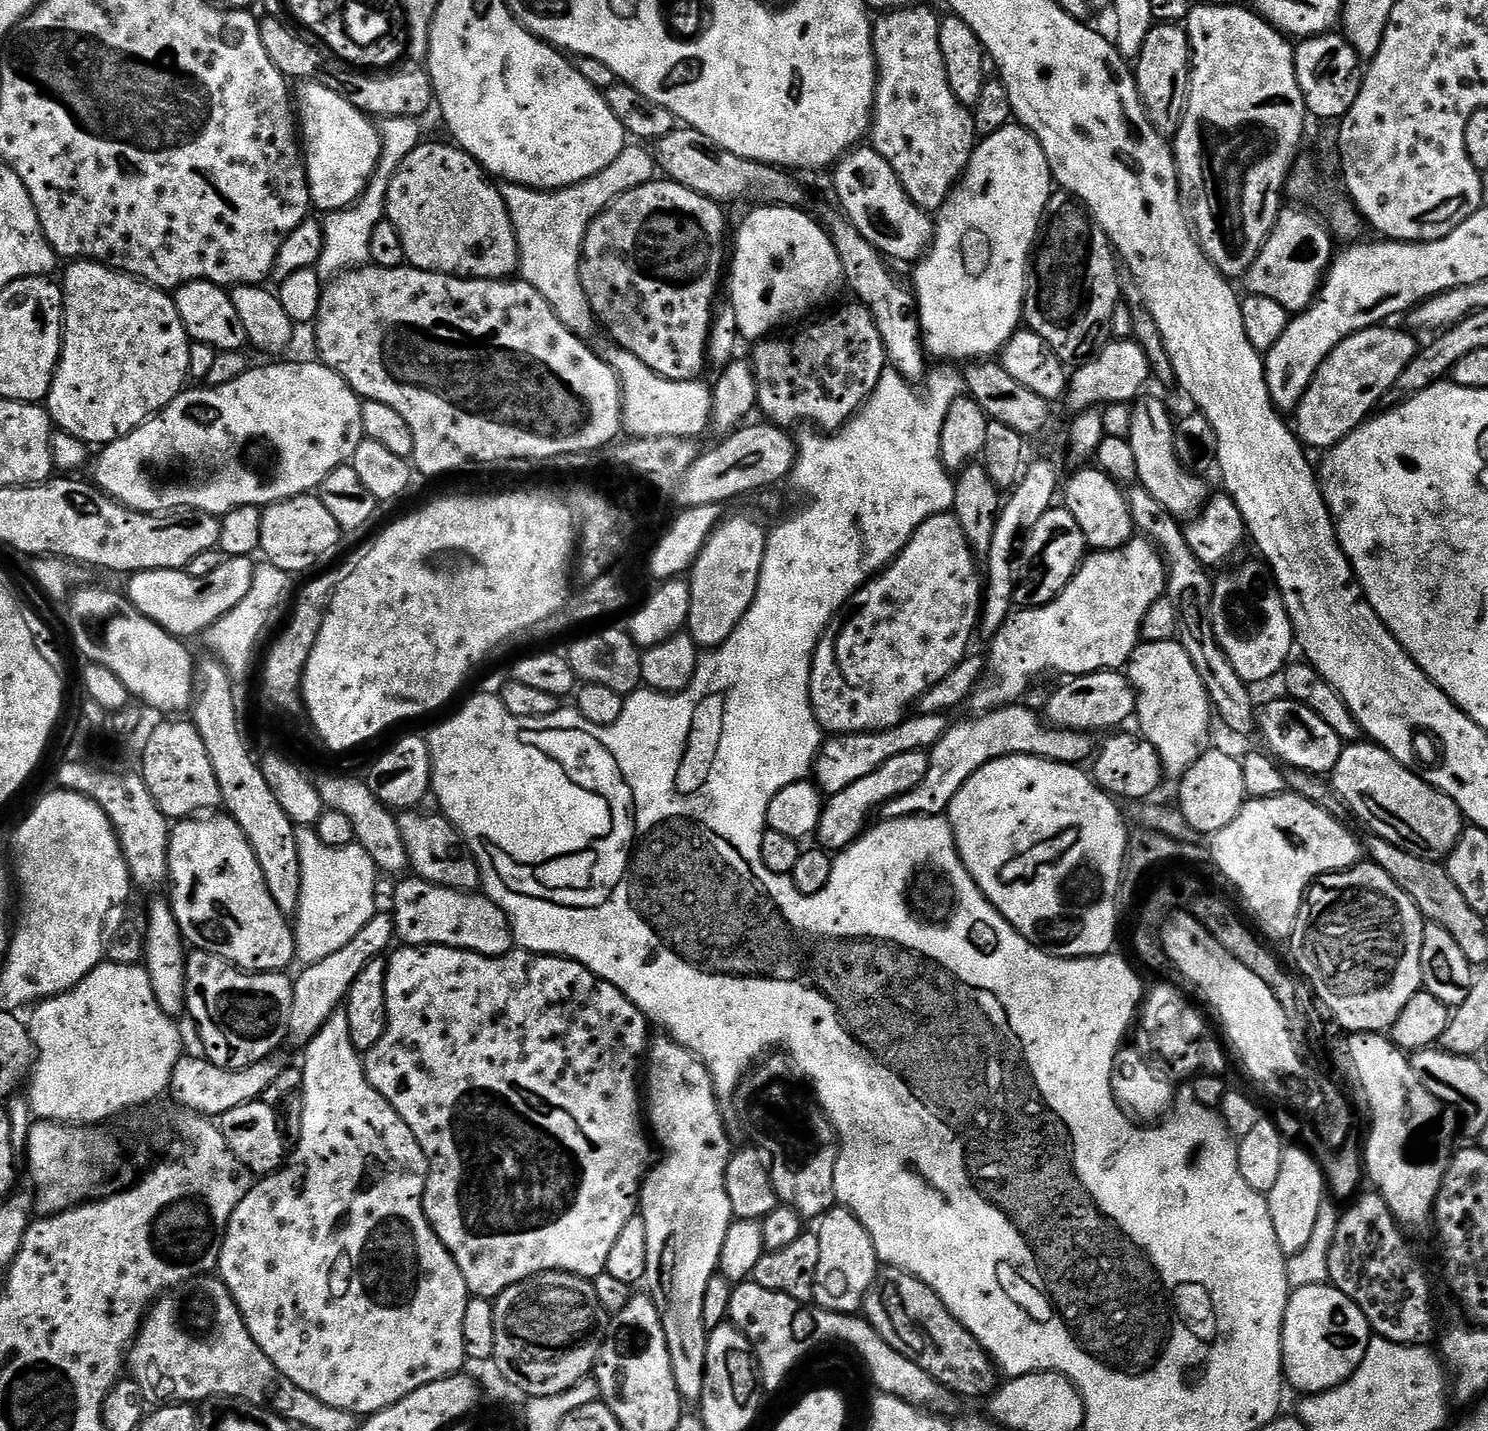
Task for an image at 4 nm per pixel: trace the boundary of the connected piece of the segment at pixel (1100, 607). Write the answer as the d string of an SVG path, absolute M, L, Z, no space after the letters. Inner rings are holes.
M1133 538L1120 548L1108 552L1093 551L1080 565L1074 578L1041 608L1022 608L1013 611L995 636L991 637L986 655L986 671L979 684L972 690L971 711L979 714L1006 708L1009 704L1021 703L1028 687L1039 676L1057 672L1060 678L1085 676L1091 672L1107 672L1123 669L1136 645L1141 643L1140 627L1146 610L1161 599L1166 588L1166 569L1160 553L1147 539Z

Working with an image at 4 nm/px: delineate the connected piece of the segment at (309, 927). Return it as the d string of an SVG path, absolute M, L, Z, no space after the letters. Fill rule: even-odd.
M308 826L297 827L296 841L300 859L300 901L294 913L296 960L307 966L342 950L342 946L376 915L378 869L370 854L358 843L341 848L326 846Z

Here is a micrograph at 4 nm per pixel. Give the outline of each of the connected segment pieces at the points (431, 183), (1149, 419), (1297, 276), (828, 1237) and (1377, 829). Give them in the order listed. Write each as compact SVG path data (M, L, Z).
M421 142L413 152L406 154L402 166L398 166L398 170L390 182L386 218L390 222L394 222L398 234L402 234L404 259L413 268L421 268L427 272L444 272L448 276L462 276L473 280L503 280L511 277L513 273L519 269L520 255L518 254L518 242L514 234L512 219L506 210L506 202L502 198L500 188L493 183L488 173L481 168L479 162L473 158L469 152L465 152L463 148L457 146L455 143L447 143L448 144L428 144L428 142Z
M1140 398L1131 405L1126 439L1134 450L1134 463L1138 465L1136 479L1139 487L1146 489L1150 498L1158 502L1170 515L1177 518L1192 518L1208 502L1210 487L1199 475L1183 468L1175 456L1174 420L1168 417L1160 400Z
M1304 208L1280 209L1264 245L1246 273L1247 291L1253 296L1274 298L1289 314L1304 312L1312 303L1334 259L1334 237L1325 221L1311 216Z
M833 1206L820 1217L815 1234L818 1238L818 1274L814 1274L812 1300L828 1312L859 1313L864 1296L878 1275L878 1261L870 1234L855 1214L843 1206Z
M1352 742L1342 750L1334 770L1330 774L1330 787L1342 801L1345 809L1349 808L1373 836L1381 836L1386 842L1394 842L1418 858L1437 862L1443 861L1451 852L1458 838L1464 833L1466 821L1460 807L1446 794L1442 794L1432 784L1428 784L1417 772L1398 762L1385 748L1371 742Z

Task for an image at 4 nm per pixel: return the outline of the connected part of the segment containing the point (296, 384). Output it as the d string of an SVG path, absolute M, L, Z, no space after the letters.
M268 364L265 368L249 367L234 382L226 382L226 386L210 388L207 386L192 386L175 396L171 402L140 424L128 436L118 438L112 444L105 444L99 449L100 457L96 460L96 477L94 483L106 496L111 496L120 504L134 509L136 512L155 512L157 514L171 514L177 510L190 512L205 512L217 518L224 516L238 506L254 506L263 509L269 504L277 504L295 496L307 496L319 489L320 483L338 466L349 463L358 450L358 446L365 440L362 426L361 397L334 370L325 364Z

